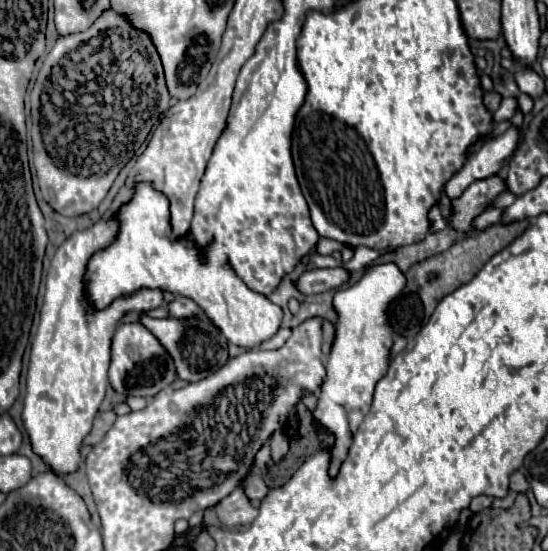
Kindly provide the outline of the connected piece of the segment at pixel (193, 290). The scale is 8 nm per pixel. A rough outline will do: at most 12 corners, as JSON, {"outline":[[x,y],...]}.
{"outline":[[149,184],[87,264],[93,308],[139,288],[193,298],[223,336],[259,348],[283,310],[249,290],[219,242],[171,238]]}

